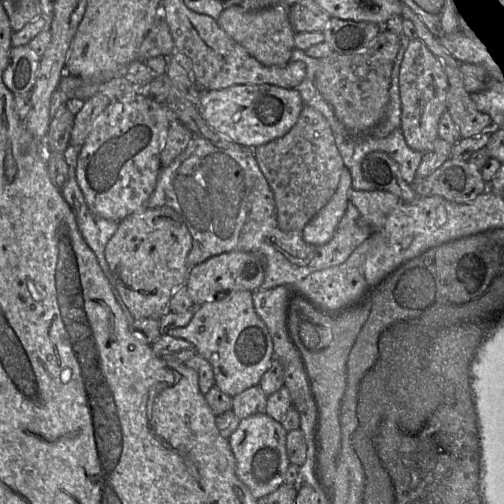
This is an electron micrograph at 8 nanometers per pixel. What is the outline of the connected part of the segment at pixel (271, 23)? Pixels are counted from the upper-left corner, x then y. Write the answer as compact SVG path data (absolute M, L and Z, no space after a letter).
M235 5L225 9L218 17L217 23L261 64L284 66L291 61L296 32L290 21L289 8L285 5L276 5L259 11L247 11L240 5Z

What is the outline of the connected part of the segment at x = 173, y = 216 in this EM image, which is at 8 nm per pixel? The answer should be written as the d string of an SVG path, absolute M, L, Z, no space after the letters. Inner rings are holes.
M144 207L119 222L104 252L109 280L132 318L159 317L168 311L173 293L185 284L191 246L192 238L186 224L171 207Z

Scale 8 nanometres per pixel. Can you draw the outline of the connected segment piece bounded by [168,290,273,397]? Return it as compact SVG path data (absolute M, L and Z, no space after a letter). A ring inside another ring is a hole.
M231 292L220 300L194 306L193 317L184 327L168 331L174 338L184 339L196 349L196 353L211 365L214 386L234 397L259 384L262 375L273 363L273 343L265 323L255 312L253 292Z

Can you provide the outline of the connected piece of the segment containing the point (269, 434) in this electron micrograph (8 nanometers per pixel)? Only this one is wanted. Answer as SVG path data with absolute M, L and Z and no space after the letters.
M257 413L241 419L237 429L228 438L235 458L236 476L257 500L283 484L284 474L290 465L286 452L287 433L280 422L265 413Z

